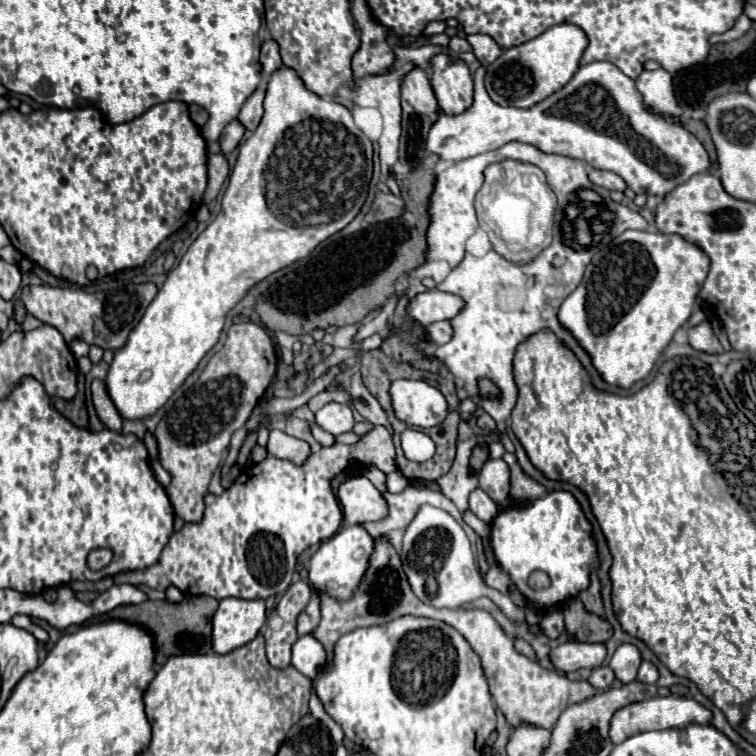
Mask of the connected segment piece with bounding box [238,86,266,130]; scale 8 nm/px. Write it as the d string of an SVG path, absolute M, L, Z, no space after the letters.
M260 86L242 106L240 114L238 114L238 120L246 126L246 130L254 130L260 120L262 120L262 114L264 114L264 86Z

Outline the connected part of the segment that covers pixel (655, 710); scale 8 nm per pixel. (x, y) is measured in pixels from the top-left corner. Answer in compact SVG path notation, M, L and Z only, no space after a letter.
M656 696L652 700L644 700L640 704L628 704L628 706L620 708L610 722L610 738L614 744L620 744L628 736L636 736L640 732L664 730L664 728L682 728L682 726L688 726L690 722L710 724L710 720L712 720L712 712L706 710L696 700L688 700L682 696L662 696L662 698Z

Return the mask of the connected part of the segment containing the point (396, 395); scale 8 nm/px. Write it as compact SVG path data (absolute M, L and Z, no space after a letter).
M394 380L390 386L390 398L392 398L392 408L394 408L396 418L406 422L408 426L432 428L446 420L448 404L444 396L438 396L438 388L430 386L424 380Z

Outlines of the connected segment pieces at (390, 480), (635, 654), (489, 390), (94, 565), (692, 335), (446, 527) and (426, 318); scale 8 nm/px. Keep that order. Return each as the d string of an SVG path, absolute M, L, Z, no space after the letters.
M394 470L386 476L386 486L388 486L388 492L402 492L406 488L406 478L400 470Z
M634 644L618 646L618 650L614 652L614 656L610 660L610 668L614 670L616 678L622 684L628 684L628 682L636 680L640 664L642 664L642 654Z
M478 380L478 390L482 398L498 398L500 390L490 380Z
M108 548L95 549L88 554L88 568L100 570L109 564L109 557L112 557L111 550Z
M702 322L694 328L690 328L688 330L688 340L690 340L690 346L698 352L706 352L706 354L722 354L724 352L722 344L714 336L708 322Z
M428 504L420 506L414 520L408 524L404 532L400 560L408 576L408 584L412 586L412 592L428 606L454 610L474 602L480 596L489 596L512 622L519 624L525 620L524 608L515 605L508 596L484 584L466 532L448 512L440 508Z
M426 290L410 302L408 314L420 324L432 324L436 320L452 320L460 308L464 308L464 304L458 296L440 290Z

